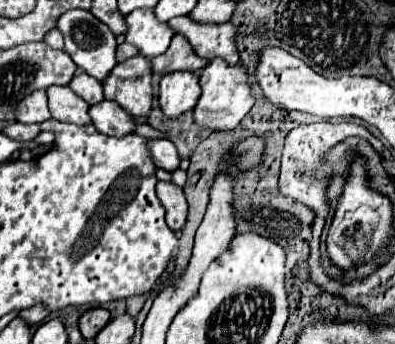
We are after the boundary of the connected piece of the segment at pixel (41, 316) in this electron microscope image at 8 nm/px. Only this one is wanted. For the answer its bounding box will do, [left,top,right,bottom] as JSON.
[19,306,49,324]

